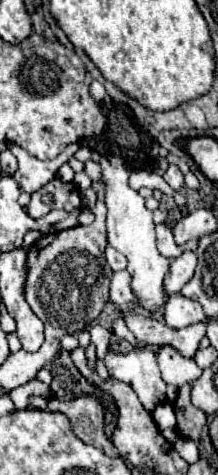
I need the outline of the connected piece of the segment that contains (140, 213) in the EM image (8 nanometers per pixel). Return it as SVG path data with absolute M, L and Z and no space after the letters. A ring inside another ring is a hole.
M102 155L100 159L102 167L102 181L106 185L106 207L108 207L108 243L120 251L128 259L126 271L132 277L132 293L140 301L142 309L148 313L158 313L166 299L168 293L164 291L164 275L168 273L170 259L162 257L160 251L156 249L156 237L154 237L154 223L152 223L152 211L146 209L144 197L128 187L128 167L120 157L114 155Z

